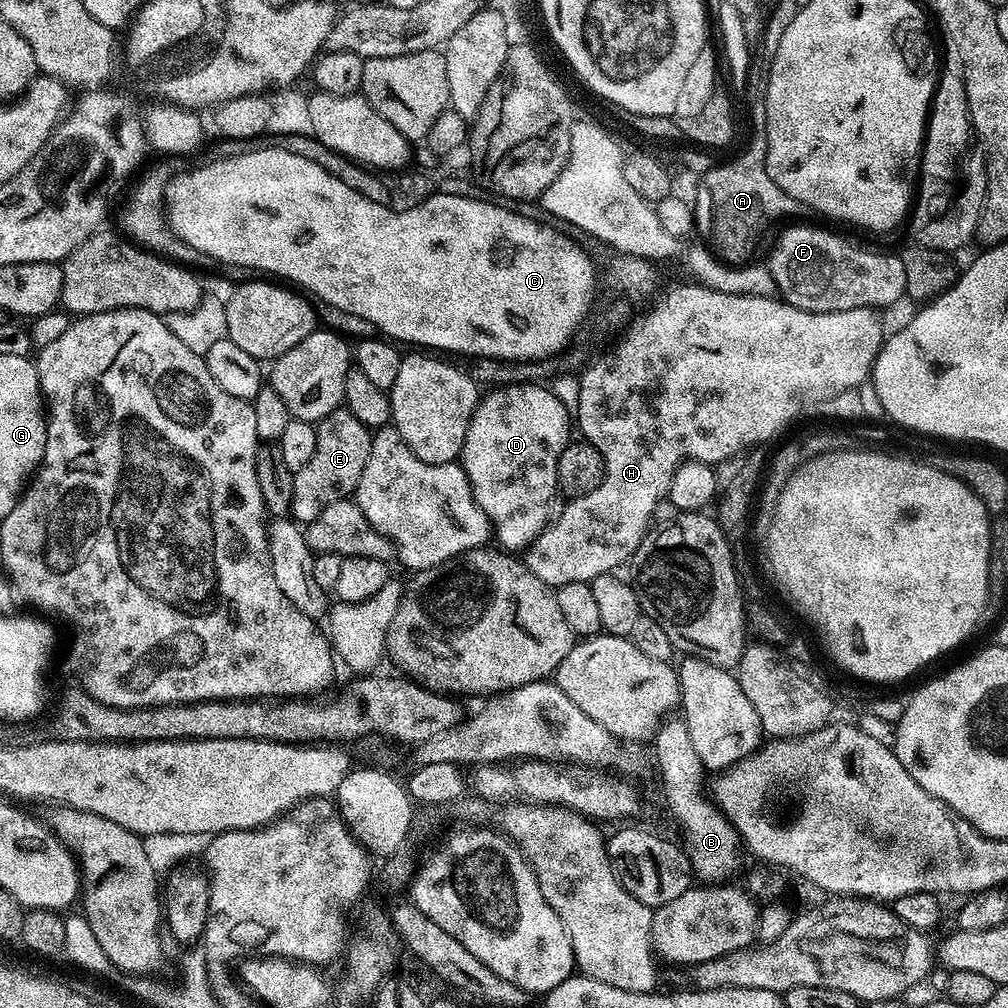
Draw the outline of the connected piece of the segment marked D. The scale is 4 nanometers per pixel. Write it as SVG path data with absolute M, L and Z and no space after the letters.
M508 384L505 388L496 388L479 397L458 460L472 487L476 504L487 516L491 531L505 544L501 544L505 549L527 550L553 519L556 500L558 501L558 458L570 443L568 431L571 428L573 431L570 413L551 387L543 388L540 384Z

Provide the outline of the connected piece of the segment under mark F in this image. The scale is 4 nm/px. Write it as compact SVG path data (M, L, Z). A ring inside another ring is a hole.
M799 224L783 229L785 232L777 238L772 248L772 257L766 260L768 273L774 278L785 304L793 304L796 308L811 312L837 312L855 308L884 310L887 304L905 295L906 270L899 255L871 252L824 228L807 228Z

